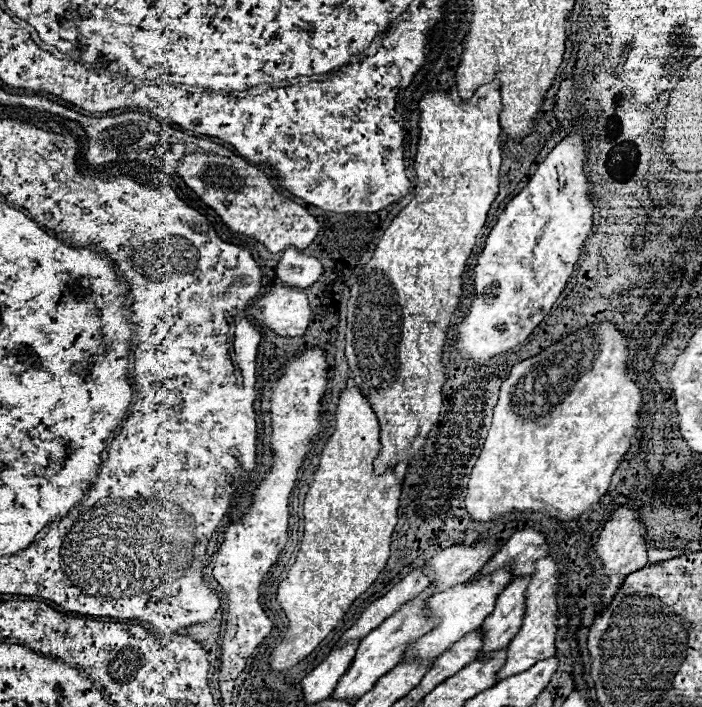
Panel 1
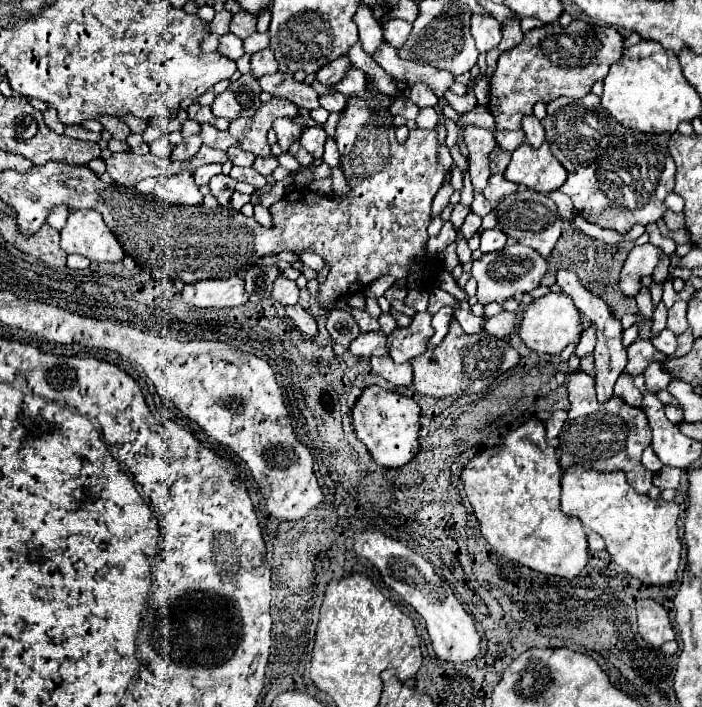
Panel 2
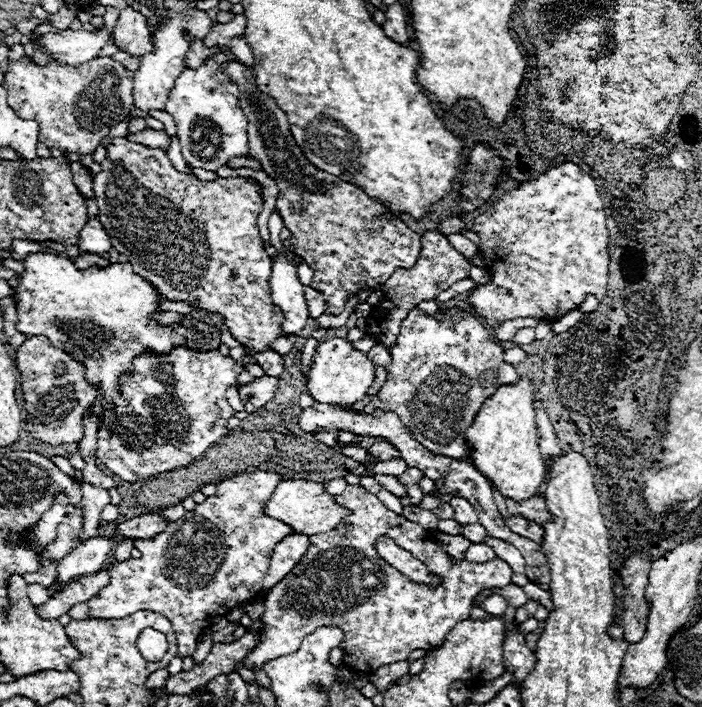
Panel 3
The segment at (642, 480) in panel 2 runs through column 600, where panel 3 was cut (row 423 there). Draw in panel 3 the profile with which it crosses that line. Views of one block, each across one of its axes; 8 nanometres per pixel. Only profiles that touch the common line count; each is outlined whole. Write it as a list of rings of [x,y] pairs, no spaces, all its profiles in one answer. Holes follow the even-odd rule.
[[[414,308],[402,322],[396,346],[390,348],[390,356],[392,364],[388,366],[388,380],[380,392],[370,398],[370,404],[364,410],[372,412],[374,408],[390,408],[400,416],[406,428],[414,432],[414,438],[436,456],[470,460],[470,456],[466,456],[466,452],[472,450],[466,442],[466,428],[472,424],[474,416],[482,408],[484,400],[492,396],[492,392],[496,392],[502,384],[514,384],[514,380],[518,380],[516,368],[504,362],[504,350],[490,330],[480,322],[478,316],[462,308],[440,310],[434,316]]]

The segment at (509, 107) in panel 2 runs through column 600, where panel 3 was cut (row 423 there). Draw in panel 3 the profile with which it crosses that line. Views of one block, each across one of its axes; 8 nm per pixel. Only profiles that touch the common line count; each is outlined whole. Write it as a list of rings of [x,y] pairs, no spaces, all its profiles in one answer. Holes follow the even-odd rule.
[[[42,336],[28,338],[16,350],[16,368],[24,390],[26,430],[46,444],[78,444],[84,438],[82,416],[96,402],[98,392],[84,380],[84,366]]]

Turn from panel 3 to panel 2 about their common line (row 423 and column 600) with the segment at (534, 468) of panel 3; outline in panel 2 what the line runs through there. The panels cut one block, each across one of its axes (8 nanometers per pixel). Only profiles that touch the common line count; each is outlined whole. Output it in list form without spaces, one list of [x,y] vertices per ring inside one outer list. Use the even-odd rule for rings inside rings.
[[[572,466],[562,476],[560,505],[568,516],[580,518],[586,530],[600,534],[612,560],[634,578],[644,584],[670,584],[676,580],[682,554],[676,526],[680,508],[676,502],[636,494],[622,470],[604,474]]]

